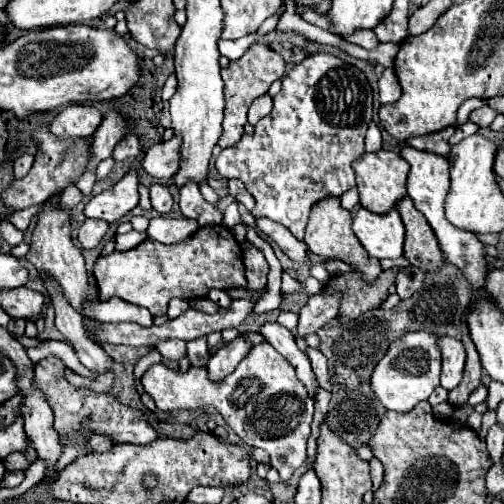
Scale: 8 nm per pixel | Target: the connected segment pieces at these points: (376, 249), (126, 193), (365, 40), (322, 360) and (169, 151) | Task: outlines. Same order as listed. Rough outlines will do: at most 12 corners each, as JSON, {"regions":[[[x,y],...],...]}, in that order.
{"regions":[[[361,207],[353,231],[371,257],[403,255],[405,229],[395,209]],[[129,171],[85,205],[85,217],[117,223],[139,205]],[[357,31],[349,43],[363,49],[375,49],[379,45],[373,31]],[[310,347],[307,355],[320,388],[331,392],[326,357]],[[181,137],[149,147],[143,167],[173,179],[181,163]]]}

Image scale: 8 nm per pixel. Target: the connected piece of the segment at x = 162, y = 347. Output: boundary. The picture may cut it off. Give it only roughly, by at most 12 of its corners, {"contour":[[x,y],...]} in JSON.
{"contour":[[167,339],[157,345],[165,359],[179,363],[187,355],[187,343]]}

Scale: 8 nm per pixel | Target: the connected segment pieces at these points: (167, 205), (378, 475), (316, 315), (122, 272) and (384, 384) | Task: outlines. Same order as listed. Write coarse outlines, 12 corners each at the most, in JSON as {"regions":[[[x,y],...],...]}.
{"regions":[[[153,183],[153,209],[161,215],[171,213],[173,195],[163,183]],[[377,459],[369,461],[373,491],[383,483],[383,465]],[[319,291],[299,313],[295,337],[339,315],[341,291]],[[225,225],[163,245],[145,239],[95,263],[103,301],[151,315],[173,297],[245,287]],[[405,333],[373,369],[387,411],[407,413],[439,385],[437,335]]]}

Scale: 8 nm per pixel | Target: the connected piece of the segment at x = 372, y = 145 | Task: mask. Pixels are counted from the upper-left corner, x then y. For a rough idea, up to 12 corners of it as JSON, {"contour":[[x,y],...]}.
{"contour":[[369,123],[365,137],[365,151],[381,147],[381,129],[377,123]]}

